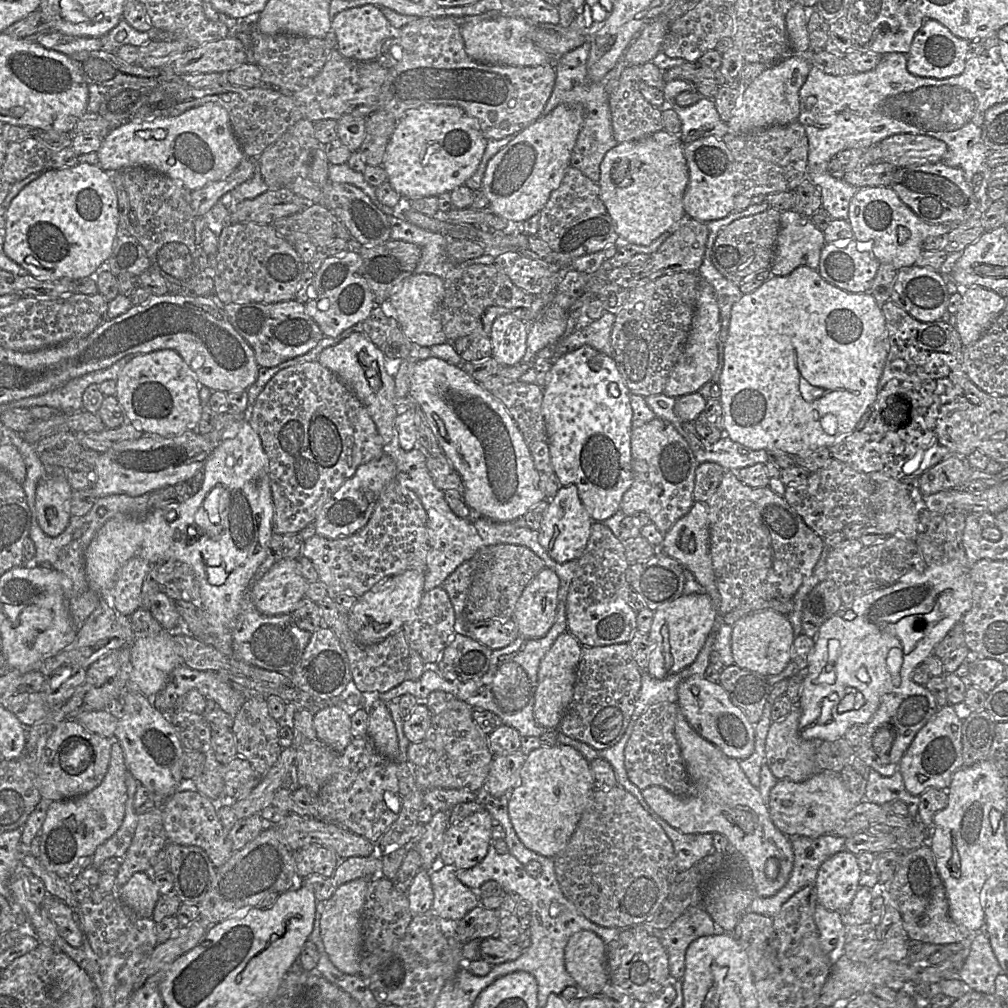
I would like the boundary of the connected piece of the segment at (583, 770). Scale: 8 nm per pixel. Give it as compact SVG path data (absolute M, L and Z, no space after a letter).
M556 744L532 750L520 768L518 784L508 795L509 819L521 843L554 858L574 833L593 790L589 763L571 746Z

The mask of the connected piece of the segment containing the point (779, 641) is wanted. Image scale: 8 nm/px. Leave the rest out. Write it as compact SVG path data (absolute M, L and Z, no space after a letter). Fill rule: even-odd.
M774 610L748 614L732 626L731 650L734 664L765 677L779 674L791 661L794 639L793 628L787 615Z

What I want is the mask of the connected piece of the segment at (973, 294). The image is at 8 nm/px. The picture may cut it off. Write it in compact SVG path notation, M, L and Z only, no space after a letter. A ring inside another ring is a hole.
M981 286L963 287L962 302L955 315L954 324L954 327L960 335L962 344L969 346L979 340L996 318L1003 312L1005 306L1006 298L993 290Z

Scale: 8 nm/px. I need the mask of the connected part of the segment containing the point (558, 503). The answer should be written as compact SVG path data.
M576 485L561 486L552 499L546 500L549 500L549 504L538 529L540 545L557 563L577 561L586 548L593 519L585 510Z

